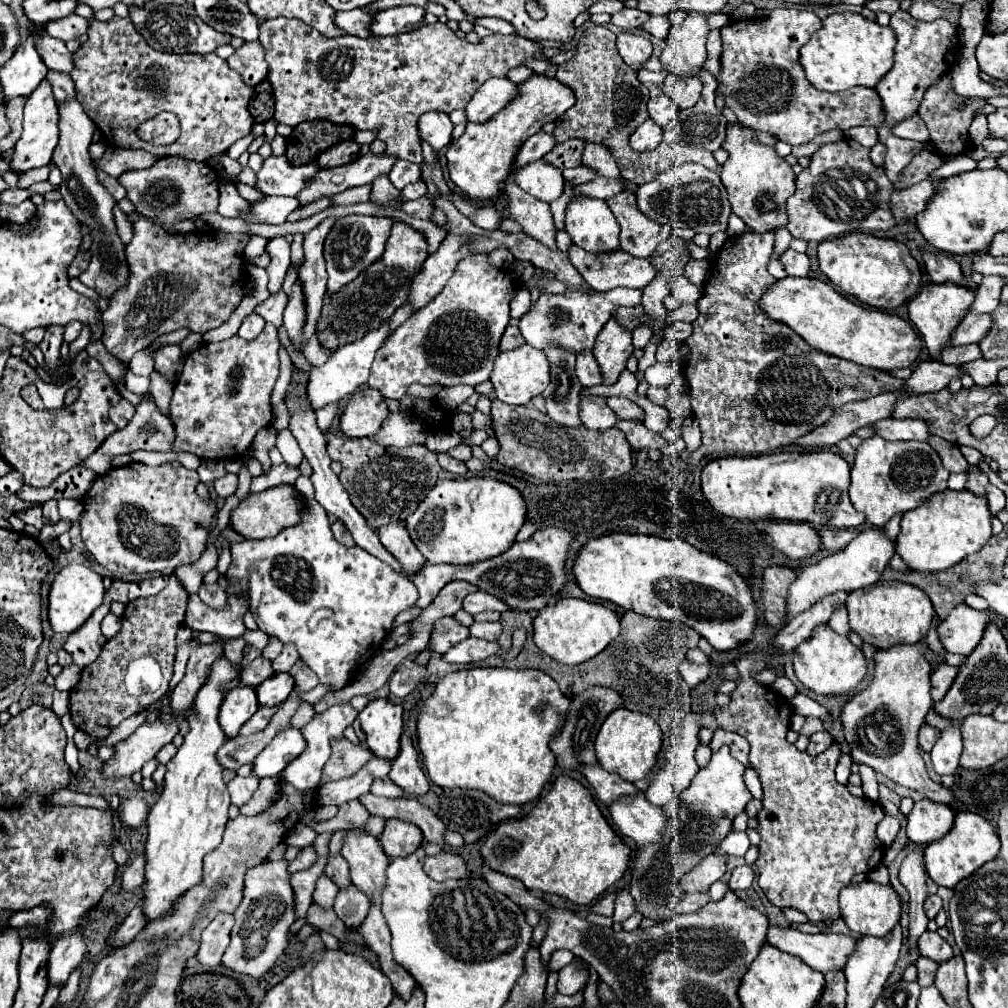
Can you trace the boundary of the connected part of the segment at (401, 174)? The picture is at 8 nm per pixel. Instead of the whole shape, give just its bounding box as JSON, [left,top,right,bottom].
[389,160,421,190]

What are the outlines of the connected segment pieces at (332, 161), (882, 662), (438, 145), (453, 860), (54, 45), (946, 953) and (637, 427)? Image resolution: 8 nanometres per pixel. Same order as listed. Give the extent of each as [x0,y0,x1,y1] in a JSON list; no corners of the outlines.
[[315,140,359,168],[841,642,953,804],[419,112,453,152],[425,852,467,882],[35,30,73,74],[917,932,953,962],[615,420,667,452]]

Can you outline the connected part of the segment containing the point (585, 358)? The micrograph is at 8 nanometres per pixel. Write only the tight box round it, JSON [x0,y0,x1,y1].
[577,352,603,388]

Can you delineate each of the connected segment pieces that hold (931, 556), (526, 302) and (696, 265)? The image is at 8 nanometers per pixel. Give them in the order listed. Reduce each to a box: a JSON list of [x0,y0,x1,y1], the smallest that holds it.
[[895,490,991,572],[510,287,531,319],[683,258,711,286]]

